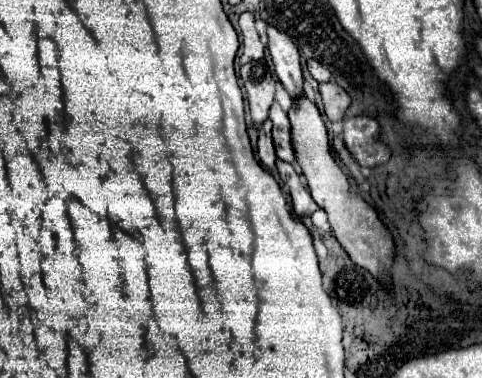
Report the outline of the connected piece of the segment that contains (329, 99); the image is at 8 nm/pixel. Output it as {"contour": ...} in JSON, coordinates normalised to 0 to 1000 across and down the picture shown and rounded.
{"contour":[[[680,214],[680,220],[668,220],[664,225],[664,251],[668,251],[668,267],[672,267],[672,299],[685,320],[705,320],[726,278],[726,257],[722,246],[701,230],[693,214]]]}

